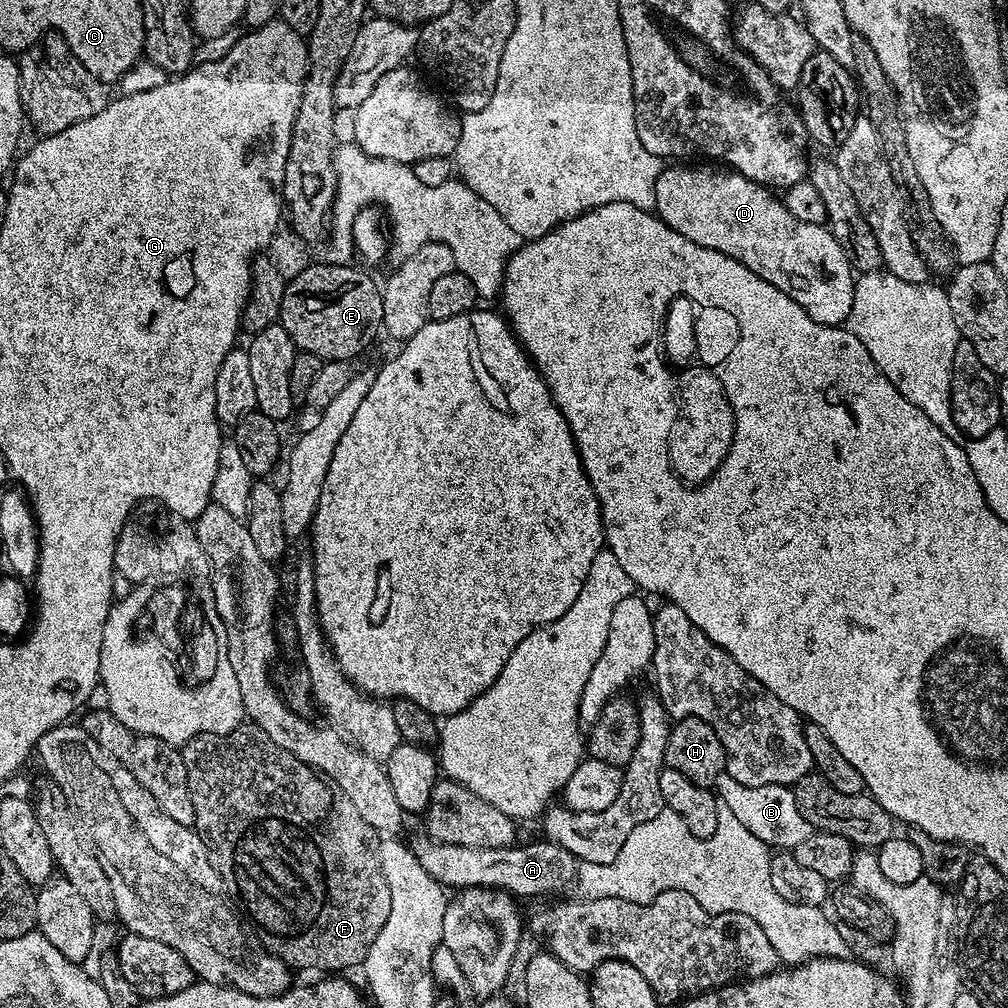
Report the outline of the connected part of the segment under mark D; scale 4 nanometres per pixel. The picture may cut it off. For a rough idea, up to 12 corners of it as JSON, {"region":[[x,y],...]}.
{"region":[[661,167],[655,215],[843,325],[856,276],[824,224],[727,167]]}

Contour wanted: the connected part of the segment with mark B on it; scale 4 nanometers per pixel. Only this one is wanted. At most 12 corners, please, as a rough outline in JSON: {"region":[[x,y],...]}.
{"region":[[722,775],[719,800],[772,850],[809,834],[792,788]]}

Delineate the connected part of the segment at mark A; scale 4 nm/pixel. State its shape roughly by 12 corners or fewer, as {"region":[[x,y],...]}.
{"region":[[553,840],[410,847],[445,889],[548,896],[576,879]]}

